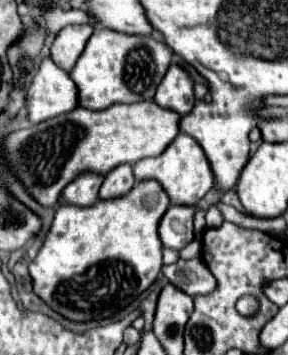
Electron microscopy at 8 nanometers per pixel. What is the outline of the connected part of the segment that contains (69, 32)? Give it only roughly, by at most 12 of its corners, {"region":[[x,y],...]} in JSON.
{"region":[[66,25],[52,43],[52,61],[70,73],[92,35]]}

